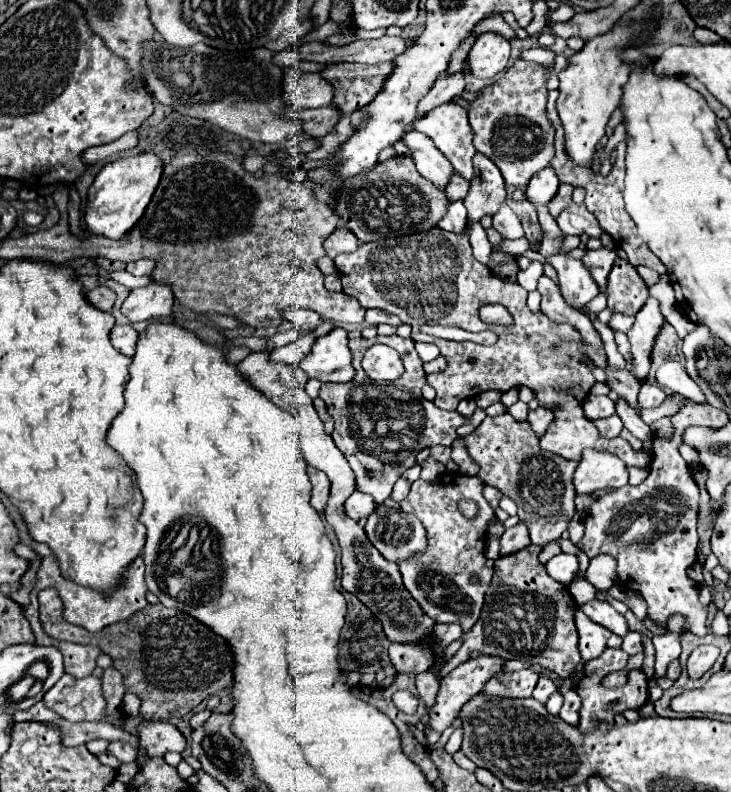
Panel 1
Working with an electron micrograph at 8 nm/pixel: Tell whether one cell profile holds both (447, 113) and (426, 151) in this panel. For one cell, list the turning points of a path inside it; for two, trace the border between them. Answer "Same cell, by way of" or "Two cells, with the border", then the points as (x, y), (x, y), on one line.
Two cells, with the border (415, 129), (428, 136), (429, 139), (432, 139), (434, 146), (454, 165), (456, 173)

